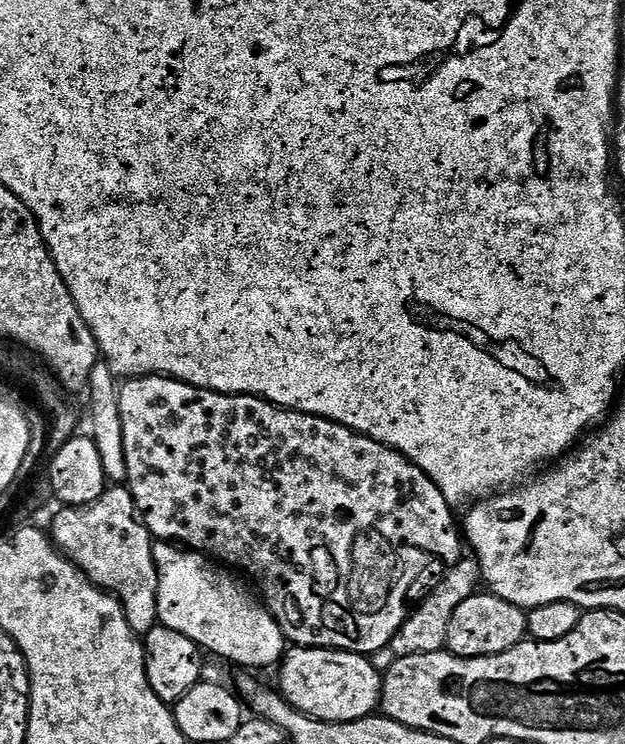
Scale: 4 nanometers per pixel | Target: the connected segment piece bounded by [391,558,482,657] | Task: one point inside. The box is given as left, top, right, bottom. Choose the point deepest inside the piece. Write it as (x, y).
(426, 630)

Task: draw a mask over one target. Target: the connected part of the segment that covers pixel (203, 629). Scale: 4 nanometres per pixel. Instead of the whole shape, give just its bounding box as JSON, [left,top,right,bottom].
[152,542,286,670]

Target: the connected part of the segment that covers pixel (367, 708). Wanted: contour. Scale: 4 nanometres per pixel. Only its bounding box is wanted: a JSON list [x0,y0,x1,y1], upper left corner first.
[278,646,382,724]

